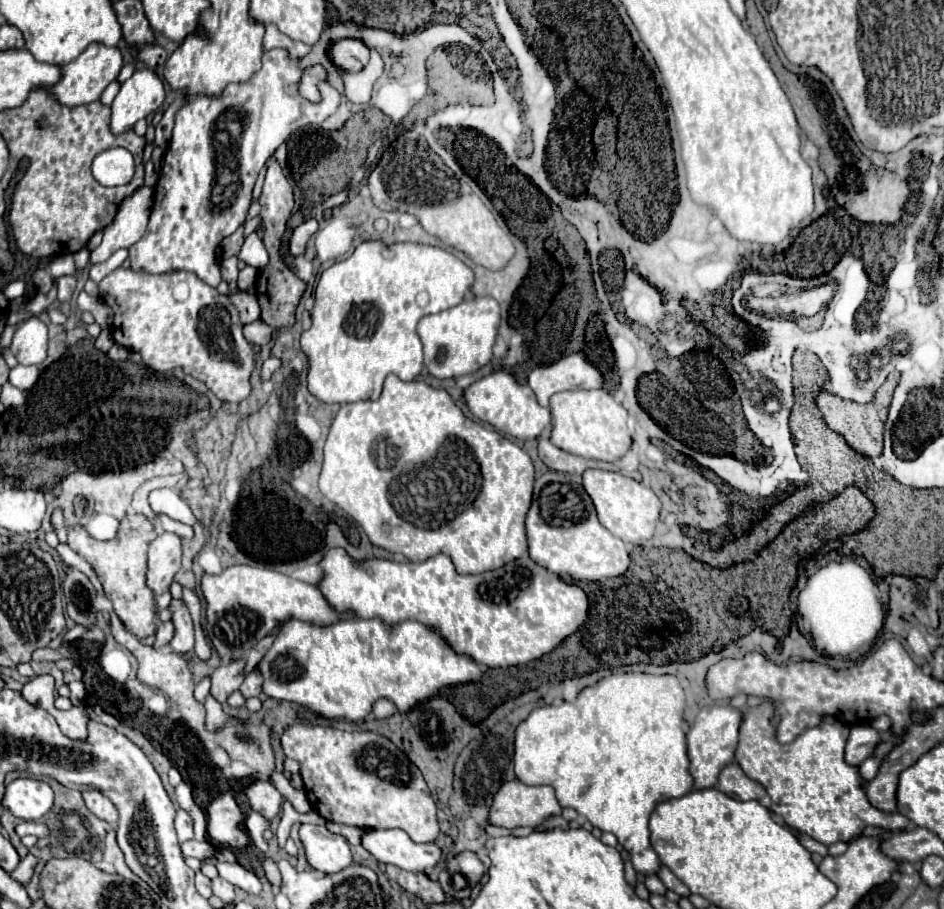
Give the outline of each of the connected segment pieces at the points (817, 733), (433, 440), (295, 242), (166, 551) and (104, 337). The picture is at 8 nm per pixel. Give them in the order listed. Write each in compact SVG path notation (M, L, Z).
M762 703L758 707L744 709L734 755L742 771L768 791L774 801L772 811L780 815L788 827L806 833L824 845L848 841L862 833L866 825L890 831L910 827L910 821L898 811L886 815L868 803L858 769L844 761L844 745L848 739L848 727L844 723L820 723L806 729L788 745L780 745L774 731L772 705Z
M388 375L384 381L384 389L378 399L374 401L354 401L354 403L344 403L330 427L326 445L324 445L324 463L322 463L322 473L320 473L320 491L326 495L332 503L342 507L368 535L372 545L384 547L388 551L398 551L410 561L424 561L432 555L444 553L452 559L456 565L456 571L466 575L466 573L484 573L492 569L500 569L502 565L522 557L528 553L526 545L526 531L524 531L524 519L532 501L532 485L534 485L534 467L532 459L524 449L520 449L514 441L502 437L494 429L486 429L472 419L468 419L460 407L452 401L452 397L444 389L434 389L426 385L424 381L402 381L396 375Z
M310 217L308 221L304 221L302 225L298 225L294 231L292 231L292 237L290 237L290 255L302 255L304 249L306 249L306 243L308 239L318 231L318 221L314 217Z
M164 533L150 543L146 585L154 595L168 591L176 571L180 569L180 557L180 537L174 533Z
M103 329L101 334L95 340L95 347L98 350L102 350L103 353L107 353L114 344L112 339L111 330Z

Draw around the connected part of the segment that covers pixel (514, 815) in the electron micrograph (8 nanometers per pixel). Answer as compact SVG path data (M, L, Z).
M508 781L494 795L490 823L500 827L536 827L550 815L560 815L562 807L548 785L526 785Z

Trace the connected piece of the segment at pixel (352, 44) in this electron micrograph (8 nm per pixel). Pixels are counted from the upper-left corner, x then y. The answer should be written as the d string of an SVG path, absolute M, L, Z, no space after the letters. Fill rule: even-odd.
M342 39L330 47L330 59L344 71L360 71L368 63L370 49L360 39Z

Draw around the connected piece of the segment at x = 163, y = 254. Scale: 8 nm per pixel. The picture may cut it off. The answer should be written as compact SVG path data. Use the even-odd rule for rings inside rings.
M284 49L264 51L262 69L254 73L250 81L240 85L228 85L222 97L200 95L196 99L190 99L176 113L176 125L164 155L160 179L156 183L154 205L146 233L128 249L132 269L144 269L148 273L170 273L170 269L186 269L194 271L210 287L216 287L220 283L220 261L214 249L220 243L220 239L232 235L246 219L252 189L260 169L274 155L274 151L290 137L292 131L304 125L322 123L340 105L340 93L328 83L320 85L324 101L310 103L302 99L296 91L300 75L302 69L298 61L288 59L288 53Z

